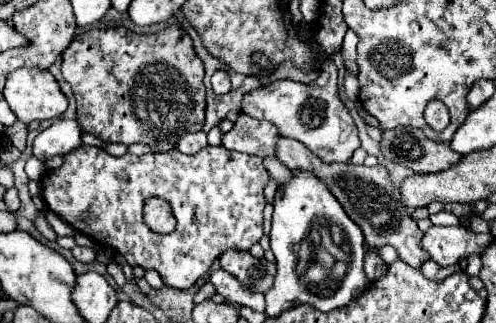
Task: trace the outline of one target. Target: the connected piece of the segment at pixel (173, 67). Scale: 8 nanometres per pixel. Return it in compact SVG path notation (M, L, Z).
M169 25L159 33L139 35L125 27L89 29L75 37L63 51L61 73L71 85L77 99L77 121L83 131L97 135L105 143L145 143L161 147L161 151L175 151L175 141L193 131L201 131L205 123L205 85L203 63L193 51L191 37L179 27Z

